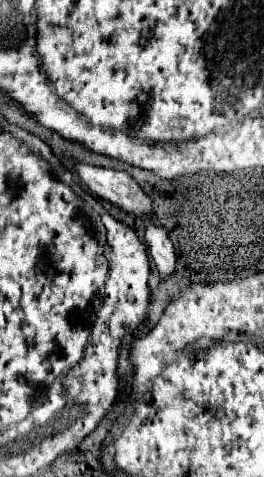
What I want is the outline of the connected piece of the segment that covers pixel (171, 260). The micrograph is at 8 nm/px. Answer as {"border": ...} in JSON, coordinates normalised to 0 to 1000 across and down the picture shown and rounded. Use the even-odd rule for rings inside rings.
{"border":[[[553,468],[553,505],[568,518],[568,535],[591,551],[591,564],[606,572],[606,585],[644,581],[667,564],[667,530],[659,530],[644,501],[636,501],[629,480]]]}

